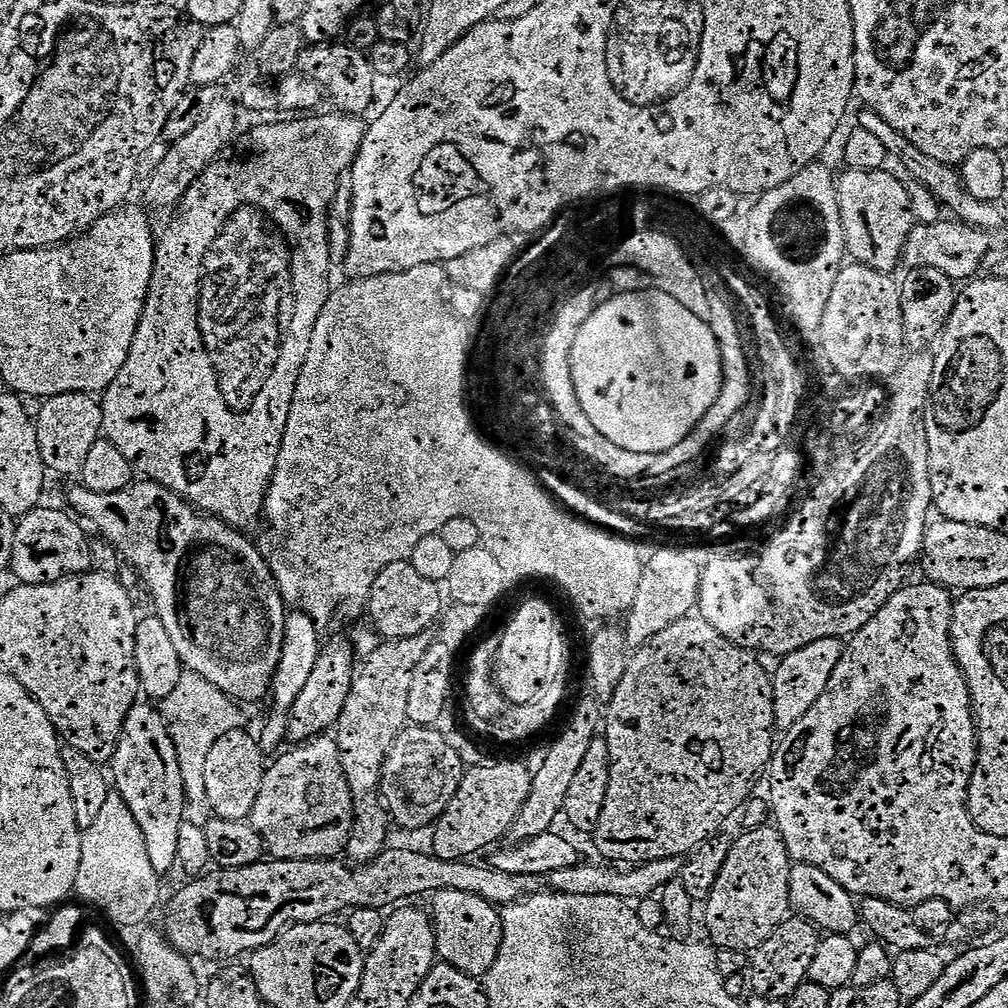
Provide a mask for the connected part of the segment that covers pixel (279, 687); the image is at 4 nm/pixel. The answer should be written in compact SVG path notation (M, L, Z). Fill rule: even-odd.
M303 610L291 611L284 622L284 636L282 658L279 659L279 668L272 678L270 694L272 708L264 722L261 732L258 732L261 751L266 756L277 753L283 743L287 741L289 714L292 712L293 704L297 701L302 689L307 685L307 681L314 674L315 663L320 657L322 639L318 634L319 625L311 615ZM293 612L293 613L292 613Z

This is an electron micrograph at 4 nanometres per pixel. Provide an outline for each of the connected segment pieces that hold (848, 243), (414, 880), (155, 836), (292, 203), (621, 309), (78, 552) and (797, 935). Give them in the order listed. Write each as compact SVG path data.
M864 169L844 170L844 173L839 173L838 179L836 180L836 197L838 198L838 210L840 211L840 217L842 218L842 230L844 231L844 246L847 255L851 257L855 263L864 264L867 268L873 268L879 272L891 273L892 267L897 263L901 263L902 255L904 252L904 246L906 244L906 238L910 234L910 230L914 227L914 221L911 216L910 198L907 196L907 190L905 188L905 181L903 179L891 176L888 170L867 172Z
M391 848L372 860L355 866L340 858L265 858L258 864L216 870L211 875L204 874L199 878L189 879L188 885L169 902L162 931L173 947L186 957L201 956L204 960L228 962L231 961L228 960L231 956L240 956L243 952L251 954L264 948L293 924L324 922L335 917L332 916L335 912L344 914L360 907L388 910L401 902L411 901L408 900L411 896L427 897L441 892L443 888L478 894L486 898L486 902L497 906L507 906L525 894L544 889L585 896L616 896L619 900L639 902L655 897L659 888L666 887L671 880L675 881L684 865L679 856L658 858L635 866L581 862L572 868L554 870L545 876L523 876L506 874L487 863L440 860L427 851L424 853L415 852L412 848Z
M137 702L130 710L116 752L110 761L110 776L114 781L115 791L120 799L126 802L126 806L130 806L132 816L135 817L146 838L146 850L150 854L150 864L154 866L154 870L161 874L167 874L171 868L175 869L178 864L176 858L178 826L186 819L186 812L184 812L186 793L176 753L176 742L172 740L172 735L168 732L168 724L164 721L163 711L155 703Z
M328 110L325 116L318 115L304 114L299 117L301 120L280 118L277 124L258 125L244 140L248 147L245 156L237 160L216 159L196 179L194 186L186 190L175 209L176 217L169 222L164 233L159 233L154 274L150 278L144 313L134 334L134 346L130 346L130 358L126 358L126 366L122 366L118 378L114 378L114 382L102 393L102 432L107 443L121 452L141 477L172 489L202 512L224 520L237 530L249 530L256 523L261 523L264 515L266 494L274 478L274 466L278 466L278 450L282 450L282 438L286 434L294 390L298 386L306 354L310 354L314 326L330 295L328 267L334 261L334 255L328 228L328 203L336 196L340 172L347 173L355 162L366 131L365 121L362 122L359 115L349 116L335 110Z
M651 290L612 294L610 296L608 301L605 302L604 300L596 305L596 309L590 314L590 318L582 323L582 328L574 341L572 357L570 358L574 388L577 390L582 409L594 424L596 434L604 435L610 442L614 442L615 446L620 446L624 450L634 451L638 454L654 455L666 451L672 446L678 446L696 428L696 425L714 404L715 399L718 398L720 388L724 382L720 347L708 323L702 318L698 318L698 314L690 314L690 310L686 310L686 306L682 306L682 302L670 298L670 294L659 290Z
M37 506L32 512L19 517L16 525L10 568L16 571L15 579L22 584L49 584L67 576L78 576L92 568L90 536L80 529L81 521L67 511L44 507Z
M792 916L784 920L751 957L748 974L751 991L760 997L789 999L794 990L807 981L819 941L819 929L803 917Z

